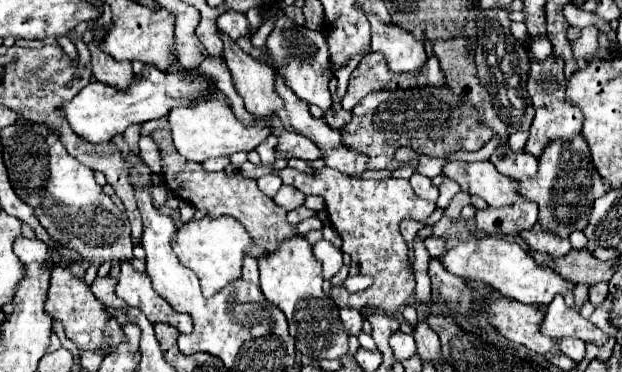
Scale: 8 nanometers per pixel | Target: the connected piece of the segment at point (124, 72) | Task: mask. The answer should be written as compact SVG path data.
M100 28L96 30L94 34L94 40L88 44L90 48L90 66L92 66L92 74L98 82L104 82L104 84L112 84L116 86L118 90L126 90L126 86L132 82L134 78L134 72L132 72L132 64L130 62L118 62L114 60L112 56L104 54L102 48L100 48L100 40L104 36L106 28Z

